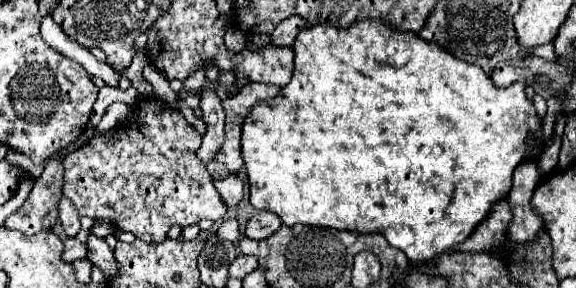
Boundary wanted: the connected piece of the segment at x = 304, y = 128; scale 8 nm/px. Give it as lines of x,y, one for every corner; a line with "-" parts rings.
357,20
349,28
331,24
309,26
301,30
301,34
297,34
297,40
291,48
295,50
295,70
291,82
283,86
271,102
253,106
243,122
241,152
249,176
251,206
255,210
275,212
287,226
307,224
337,230
357,230
361,234
381,232
387,242
393,248
403,250
411,262
427,262
437,254
461,244
473,232
477,222
487,216
491,204
509,194
515,166
531,152
525,144
525,138
529,132
539,132
541,126
531,100
527,100
523,92
523,82
513,82
507,88
497,88
491,84
491,78
481,68
453,58
435,42
425,42
423,38
419,38
419,34
399,32
381,20

